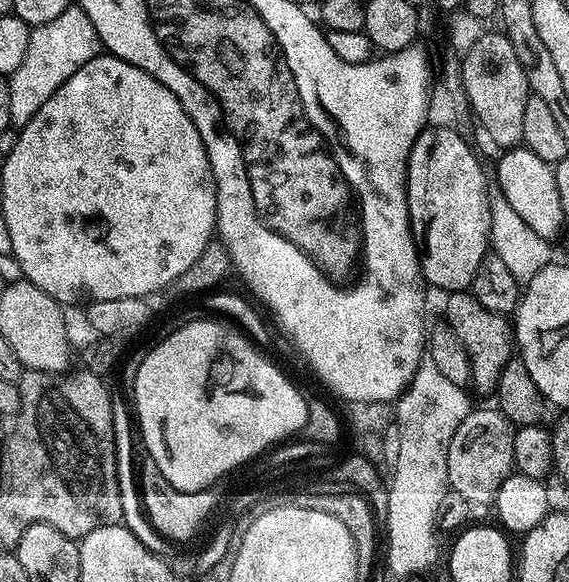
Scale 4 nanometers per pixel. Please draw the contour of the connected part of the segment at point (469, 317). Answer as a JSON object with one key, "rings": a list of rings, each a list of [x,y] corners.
{"rings":[[[468,290],[451,293],[445,300],[448,301],[444,304],[443,319],[463,342],[469,354],[474,388],[491,393],[498,382],[502,366],[514,356],[514,340],[510,335],[509,321],[503,315],[492,313],[480,305]]]}

